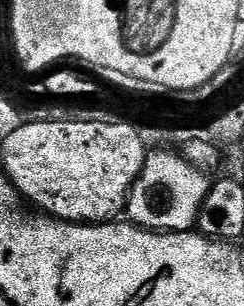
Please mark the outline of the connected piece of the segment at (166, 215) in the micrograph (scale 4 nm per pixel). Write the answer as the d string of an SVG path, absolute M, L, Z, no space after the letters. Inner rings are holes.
M166 149L147 152L146 162L130 192L128 202L129 220L142 229L159 233L184 233L195 228L198 212L208 195L212 181L203 170L198 169L191 161L186 160L181 152L169 153Z

